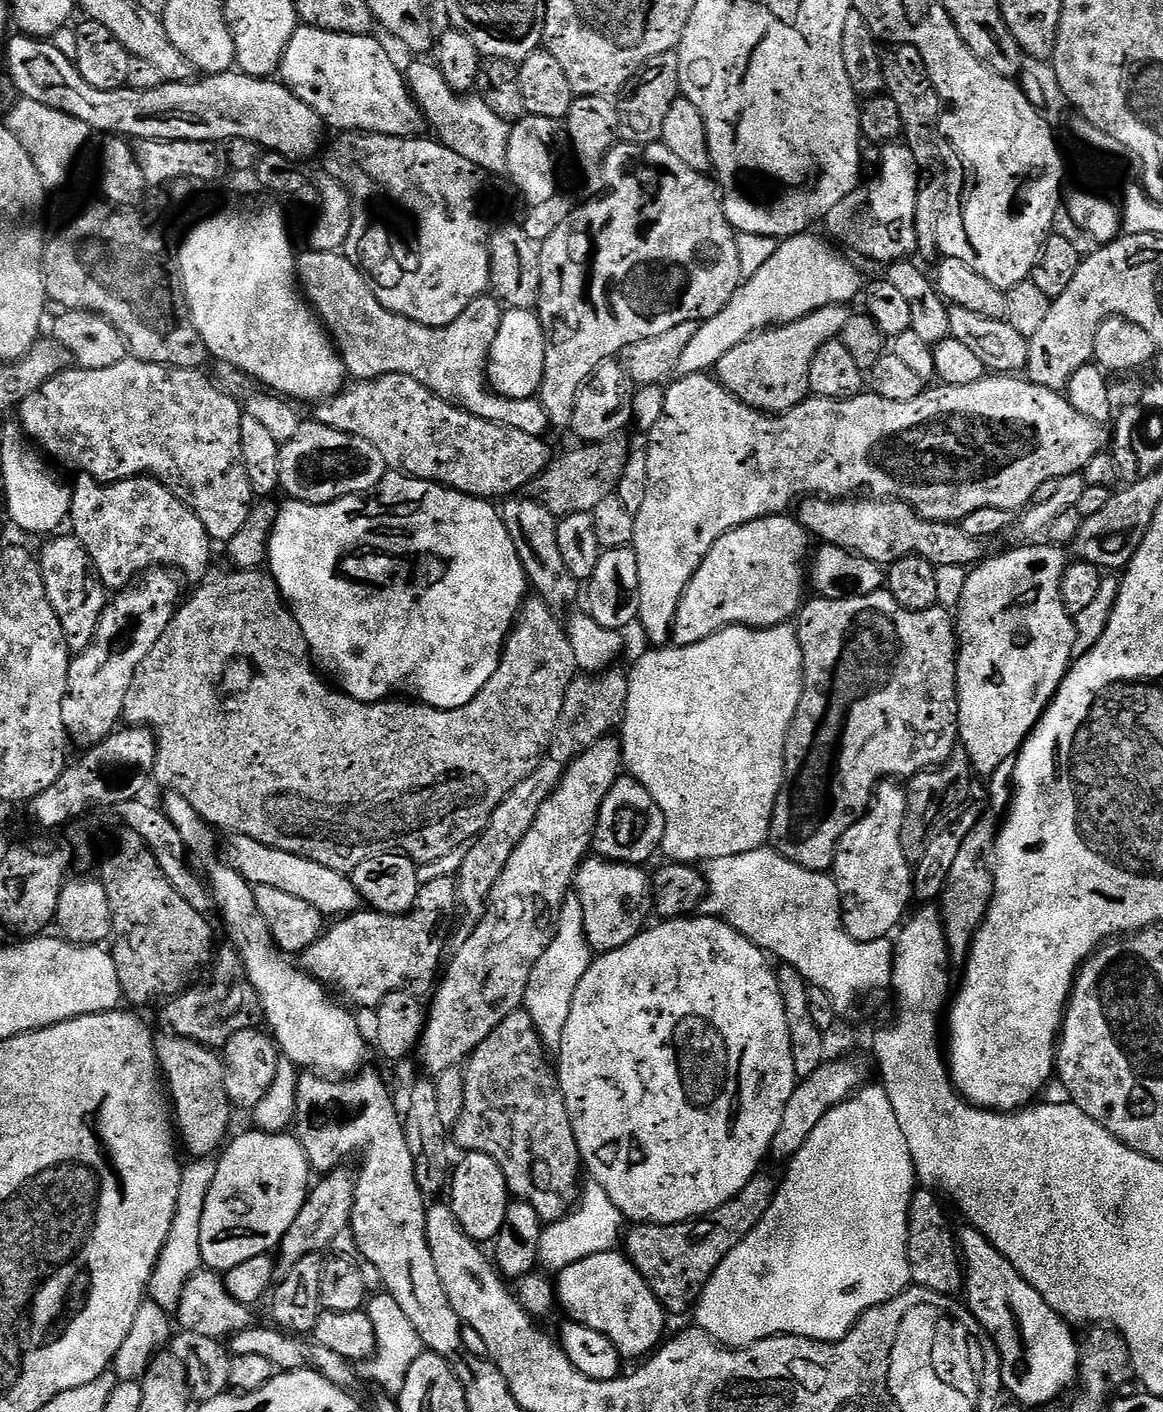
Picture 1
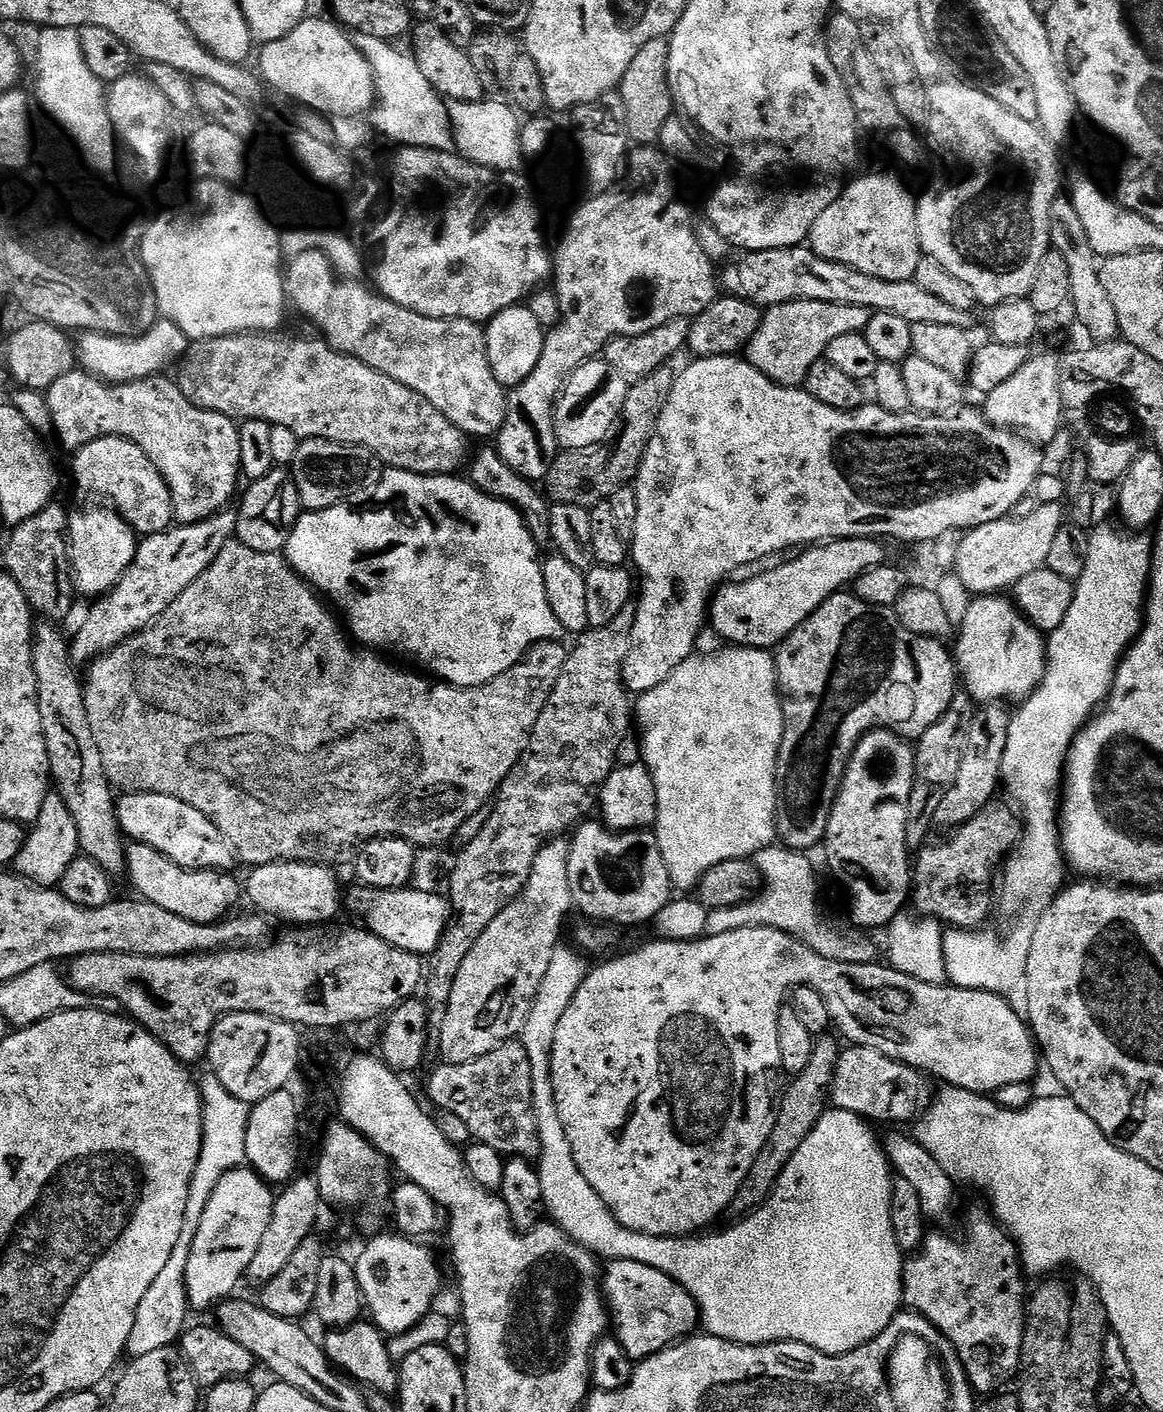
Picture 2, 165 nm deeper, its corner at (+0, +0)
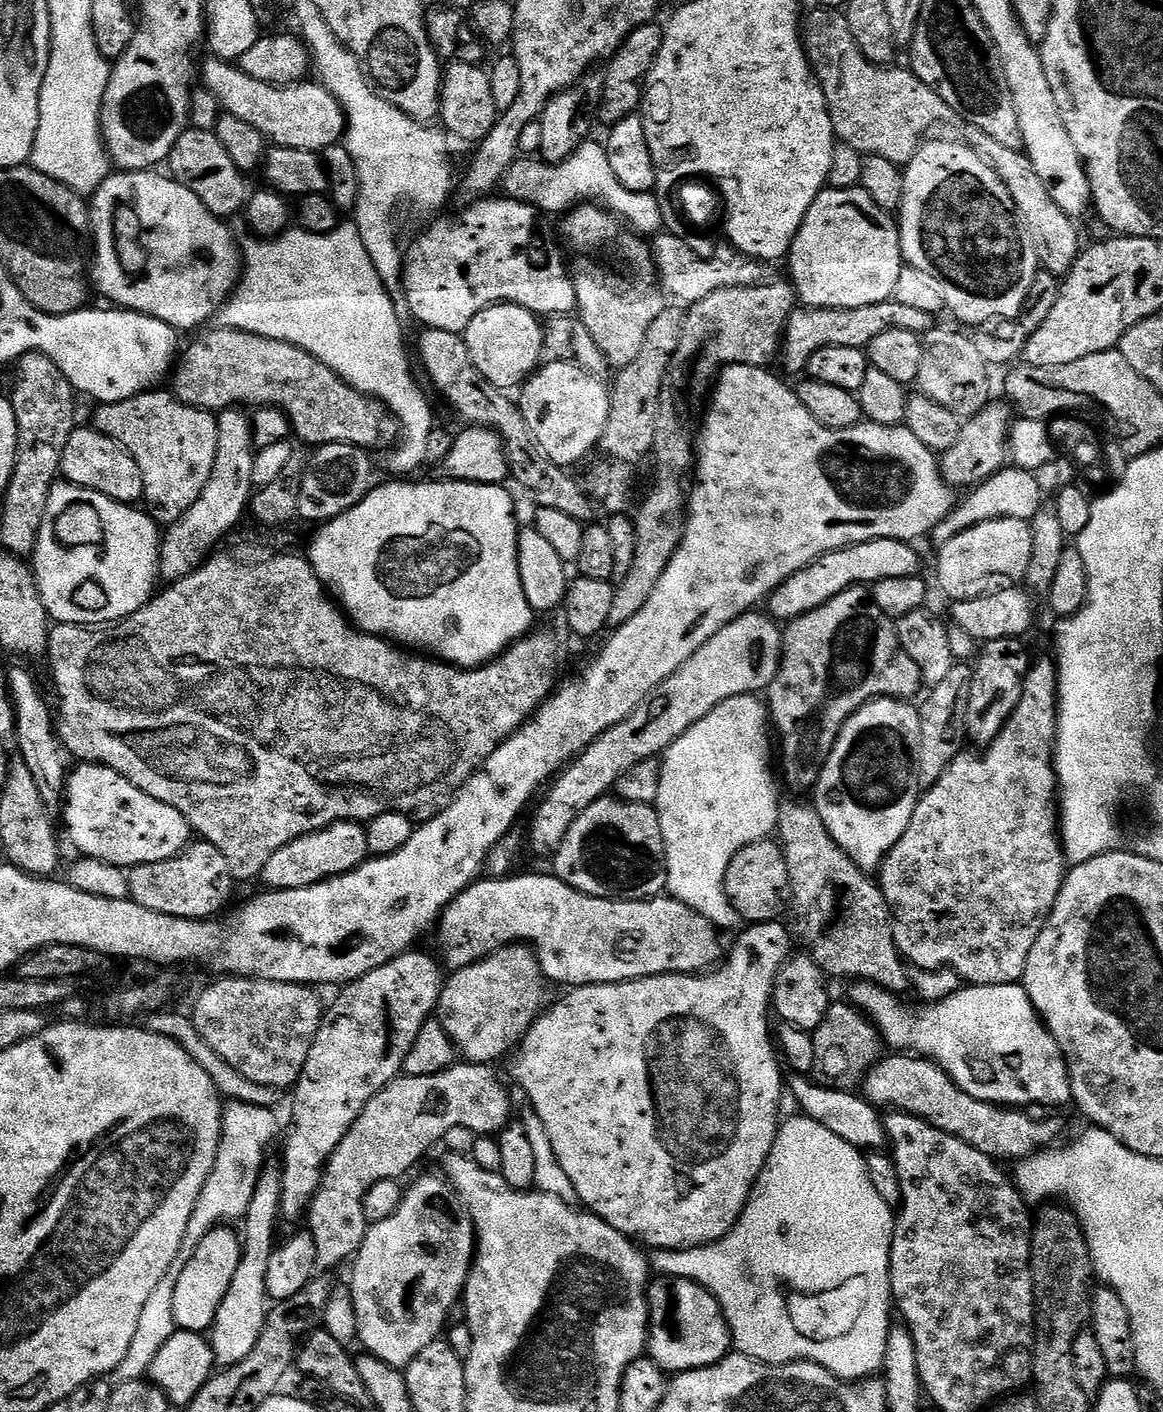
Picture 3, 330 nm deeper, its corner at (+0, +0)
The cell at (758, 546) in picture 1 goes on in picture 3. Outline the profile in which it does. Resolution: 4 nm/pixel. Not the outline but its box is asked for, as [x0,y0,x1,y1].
[767,538,922,622]

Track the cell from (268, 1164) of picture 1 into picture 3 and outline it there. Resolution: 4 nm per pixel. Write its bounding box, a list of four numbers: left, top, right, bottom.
[174,1227,241,1333]

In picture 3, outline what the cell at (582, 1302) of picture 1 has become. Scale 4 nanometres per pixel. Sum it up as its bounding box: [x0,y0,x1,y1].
[646,1276,734,1374]

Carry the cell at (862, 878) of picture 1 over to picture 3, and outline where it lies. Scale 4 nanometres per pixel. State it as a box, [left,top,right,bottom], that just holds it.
[814,696,922,874]

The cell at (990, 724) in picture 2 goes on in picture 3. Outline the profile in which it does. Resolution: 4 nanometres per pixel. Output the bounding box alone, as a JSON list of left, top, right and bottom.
[966,636,1030,746]

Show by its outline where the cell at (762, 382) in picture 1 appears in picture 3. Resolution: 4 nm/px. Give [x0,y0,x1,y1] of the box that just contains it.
[778,298,934,373]

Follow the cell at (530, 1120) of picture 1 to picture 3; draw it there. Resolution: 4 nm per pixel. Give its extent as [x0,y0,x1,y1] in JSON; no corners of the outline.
[306,1062,513,1270]

